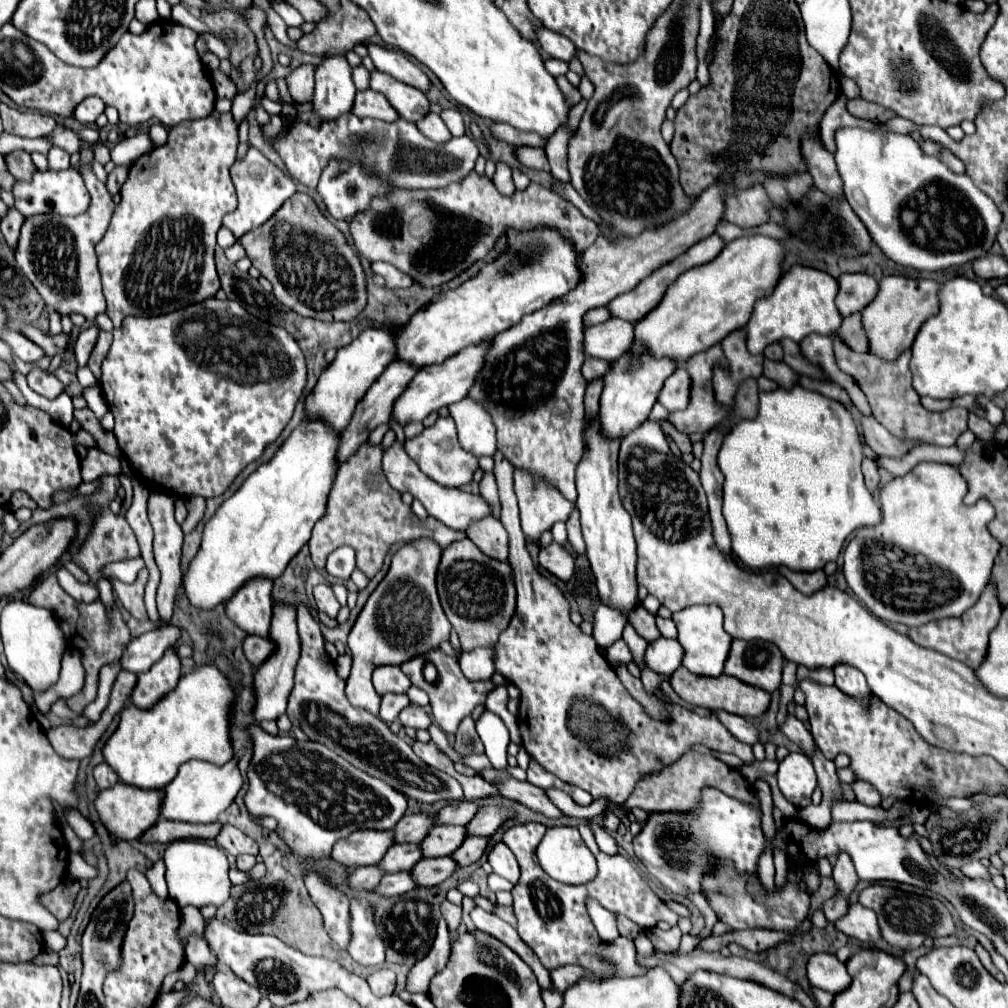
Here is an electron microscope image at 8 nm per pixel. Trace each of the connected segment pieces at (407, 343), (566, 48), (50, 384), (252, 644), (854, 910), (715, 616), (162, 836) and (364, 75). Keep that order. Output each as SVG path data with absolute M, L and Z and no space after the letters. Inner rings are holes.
M553 230L507 232L507 252L455 290L443 292L435 302L427 304L411 316L405 326L395 330L397 360L417 368L441 364L455 352L471 344L481 344L497 336L505 328L515 326L523 316L543 308L553 298L567 294L579 282L579 256L573 246Z
M541 26L535 32L537 32L537 42L541 44L541 48L549 52L553 58L569 62L575 56L575 44L571 44L571 40L567 40L563 34L551 32Z
M35 366L29 374L27 374L27 382L29 388L35 390L37 394L45 396L45 398L57 398L63 392L63 384L55 374L49 374L47 370Z
M247 636L247 638L243 640L243 654L247 656L247 660L249 660L253 666L259 666L271 652L273 652L273 644L271 644L271 640L267 640L267 638Z
M859 902L851 904L847 916L843 916L839 922L835 922L835 926L839 930L843 930L849 938L855 938L867 946L873 946L883 938L875 912L871 912L869 908L865 908Z
M689 606L673 614L679 636L677 640L685 648L683 666L697 676L721 676L727 652L731 648L731 636L723 628L723 612L719 606Z
M159 818L139 840L141 842L159 842L159 840L181 840L181 838L213 838L217 836L221 824L187 824L187 822L171 822Z
M357 66L353 68L353 82L357 86L357 90L367 90L369 88L369 70L365 66Z

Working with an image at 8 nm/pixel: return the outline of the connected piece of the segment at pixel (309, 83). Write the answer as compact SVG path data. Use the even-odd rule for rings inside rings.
M301 64L287 76L287 86L297 104L311 102L313 90L315 90L315 66L311 64Z

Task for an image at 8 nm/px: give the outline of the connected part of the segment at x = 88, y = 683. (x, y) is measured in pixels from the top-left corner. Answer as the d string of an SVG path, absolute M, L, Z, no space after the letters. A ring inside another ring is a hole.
M53 574L49 576L43 576L35 586L33 586L33 592L29 594L29 602L35 604L35 606L41 606L41 608L47 608L59 628L63 630L65 634L65 640L71 648L79 650L81 652L81 660L83 660L83 668L85 668L85 684L81 688L81 692L77 692L77 696L69 696L65 700L65 704L75 712L75 714L83 714L85 706L91 704L97 696L97 676L99 676L99 668L105 666L105 664L113 664L121 658L121 652L125 648L125 644L131 640L131 634L129 634L129 628L127 624L123 622L121 618L121 612L117 608L117 604L113 604L113 608L109 610L101 600L95 600L91 604L83 604L83 602L77 602L75 598L71 598L57 582L57 578Z

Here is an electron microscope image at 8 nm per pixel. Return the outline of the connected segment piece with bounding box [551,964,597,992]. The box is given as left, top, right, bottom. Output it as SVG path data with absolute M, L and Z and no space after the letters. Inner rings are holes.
M563 966L563 968L553 968L551 970L551 982L553 982L553 986L559 990L559 992L565 992L565 988L569 988L569 986L573 986L577 980L581 980L583 976L587 976L587 978L597 978L595 974L591 974L591 972L587 972L587 970L583 970L581 966Z

